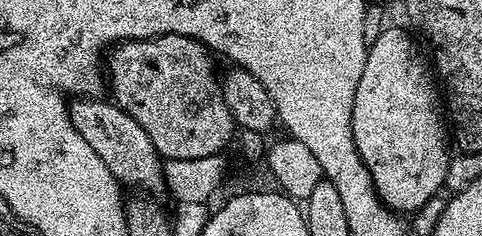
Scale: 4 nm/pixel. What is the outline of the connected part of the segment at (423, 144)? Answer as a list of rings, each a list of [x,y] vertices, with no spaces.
[[[385,27],[378,35],[378,40],[373,45],[367,47],[365,66],[363,67],[362,76],[358,82],[357,94],[355,94],[353,102],[353,136],[358,154],[364,159],[365,166],[372,176],[373,186],[376,188],[377,195],[395,213],[411,214],[418,211],[422,206],[426,206],[426,202],[430,202],[430,198],[437,196],[441,189],[444,188],[444,179],[448,173],[448,162],[450,159],[450,151],[448,152],[448,144],[450,148],[450,132],[446,127],[445,113],[442,111],[442,92],[438,87],[437,77],[434,75],[425,53],[423,56],[420,53],[419,46],[400,28]]]

